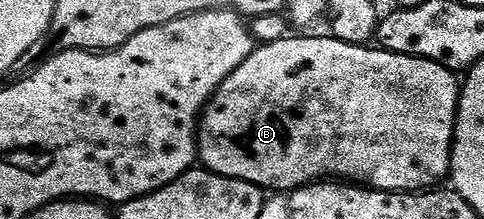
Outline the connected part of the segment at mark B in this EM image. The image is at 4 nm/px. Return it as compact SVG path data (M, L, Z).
M289 37L282 41L265 43L253 49L250 57L246 57L246 61L242 61L242 65L238 65L238 69L234 69L234 73L230 73L230 77L226 77L226 81L222 81L220 88L212 94L204 114L200 116L198 159L207 170L216 175L250 181L265 189L273 187L271 190L276 193L291 193L298 187L307 187L309 183L317 181L328 181L333 177L340 181L351 181L356 185L367 185L378 191L415 193L421 189L432 189L439 184L436 182L443 175L445 178L449 174L452 166L452 138L456 128L456 110L461 86L461 80L453 72L434 61L409 55L395 55L392 51L377 49L372 45L347 43L331 37L325 39Z

